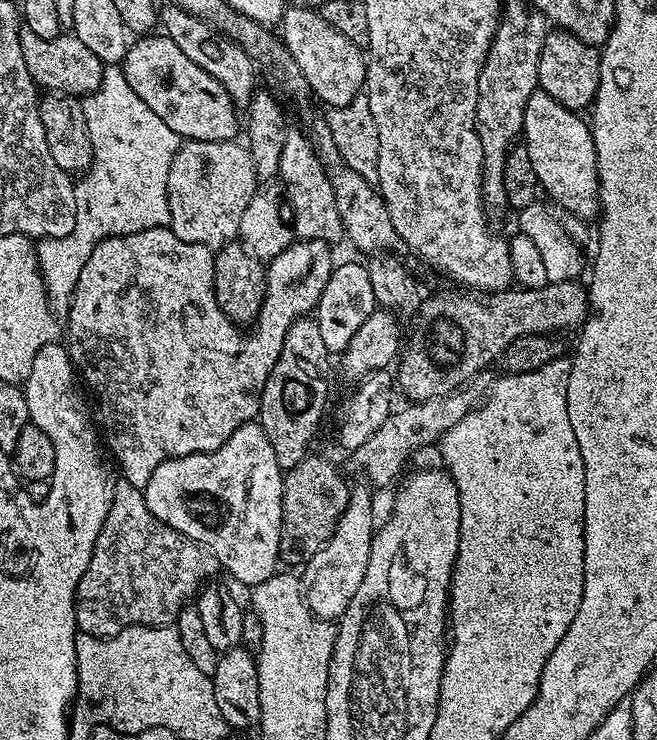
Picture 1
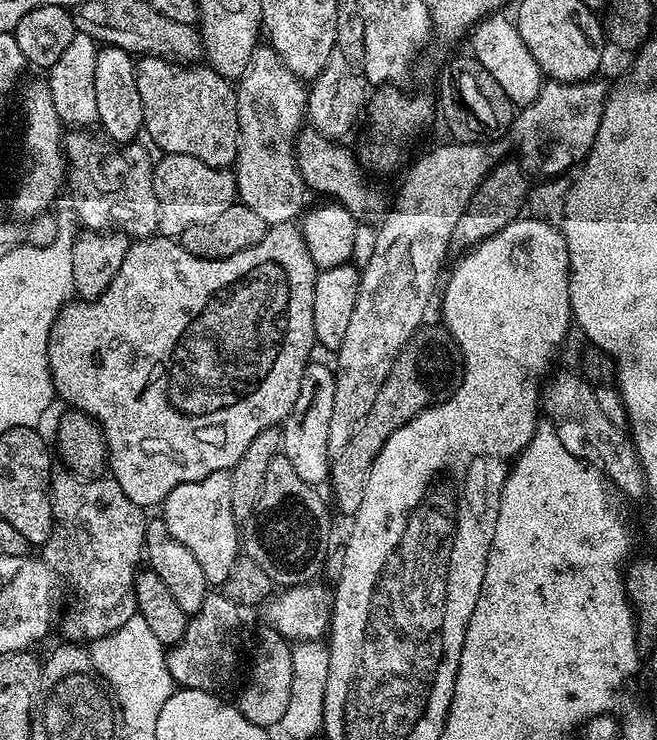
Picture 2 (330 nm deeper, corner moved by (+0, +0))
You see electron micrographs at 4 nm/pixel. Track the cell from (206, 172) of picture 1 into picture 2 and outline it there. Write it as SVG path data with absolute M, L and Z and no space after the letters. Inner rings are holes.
M169 152L159 158L161 160L157 159L154 164L152 181L158 198L159 231L163 235L176 238L190 226L214 222L214 218L237 203L236 178L229 169L206 166L206 162L190 158L190 154Z

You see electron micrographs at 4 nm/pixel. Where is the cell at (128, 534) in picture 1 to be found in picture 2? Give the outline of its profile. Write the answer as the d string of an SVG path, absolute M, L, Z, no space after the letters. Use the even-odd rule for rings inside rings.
M67 470L53 471L50 495L54 523L52 537L42 548L42 559L61 581L69 580L72 583L72 588L80 599L80 609L69 618L68 625L64 628L65 634L76 642L91 642L108 636L118 630L118 626L126 626L126 622L137 615L134 586L136 573L142 568L140 560L144 556L146 512L140 505L130 502L126 494L122 494L122 486L118 486L116 480L82 480Z

